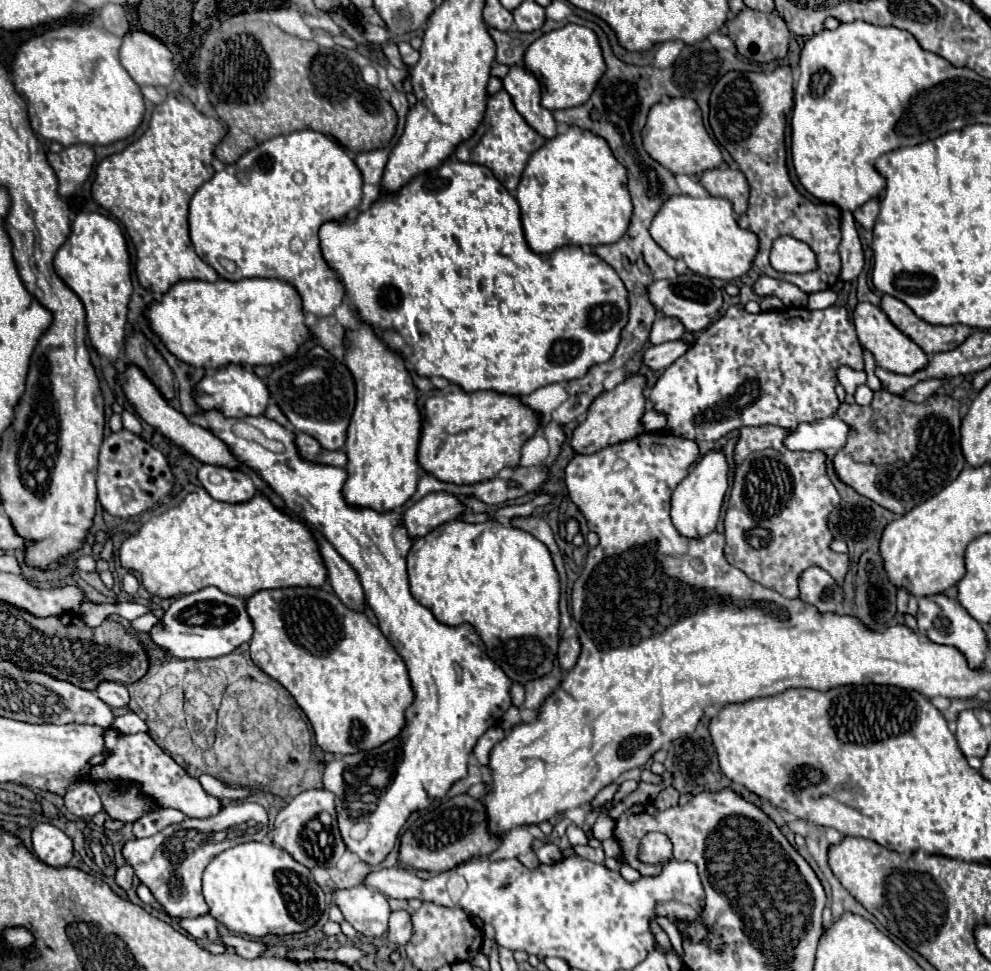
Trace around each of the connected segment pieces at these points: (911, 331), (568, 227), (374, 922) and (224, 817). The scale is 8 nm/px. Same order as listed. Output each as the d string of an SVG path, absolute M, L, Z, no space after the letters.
M883 296L881 308L887 314L887 318L905 336L909 336L917 346L923 348L925 354L955 350L971 334L971 328L963 324L955 324L955 326L927 324L925 320L915 316L915 312L907 304L903 304L901 300L895 300L893 296Z
M571 126L567 132L547 140L531 154L523 178L517 186L517 202L521 206L521 222L529 248L535 254L549 254L561 246L601 246L615 244L627 230L631 218L631 198L625 188L627 172L611 156L607 142L593 132Z
M367 886L335 890L335 904L359 934L383 936L387 932L389 902L381 892Z
M229 802L217 816L195 820L185 818L181 824L171 824L159 834L129 840L123 846L125 862L135 870L141 884L163 904L173 918L197 918L207 914L207 902L201 894L201 874L207 864L223 850L243 842L263 842L267 836L267 812L255 802Z

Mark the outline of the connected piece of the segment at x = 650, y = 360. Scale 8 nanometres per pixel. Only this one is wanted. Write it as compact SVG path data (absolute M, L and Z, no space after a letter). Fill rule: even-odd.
M681 340L675 342L667 342L667 344L659 344L659 346L651 346L645 350L643 354L643 364L657 372L657 370L665 370L667 366L671 366L679 356L683 356L687 352L687 344Z

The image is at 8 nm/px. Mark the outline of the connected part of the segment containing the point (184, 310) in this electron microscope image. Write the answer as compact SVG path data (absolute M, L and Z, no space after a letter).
M181 280L173 284L159 302L151 302L143 314L151 330L173 356L185 364L203 368L221 368L227 364L277 364L295 354L309 338L299 294L283 280Z

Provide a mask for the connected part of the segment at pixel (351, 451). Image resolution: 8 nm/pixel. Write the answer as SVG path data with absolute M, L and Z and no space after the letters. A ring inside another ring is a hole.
M367 324L359 332L347 332L349 354L347 368L355 376L357 406L347 430L347 480L343 498L355 508L373 508L375 512L393 512L417 490L417 442L421 416L417 410L417 396L405 362L391 352Z

